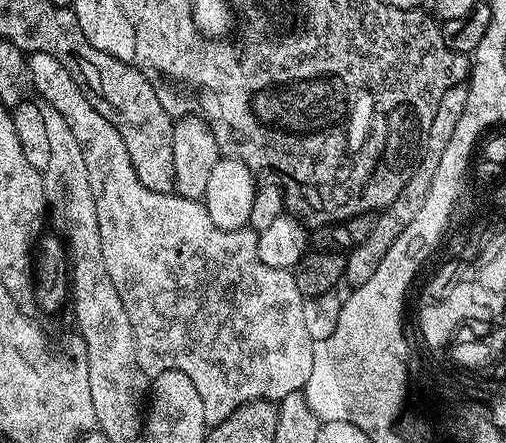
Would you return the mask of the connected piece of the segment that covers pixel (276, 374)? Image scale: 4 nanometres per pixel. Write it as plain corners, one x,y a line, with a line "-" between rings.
33,53
27,58
28,73
31,77
31,84
38,92
44,96
43,100
50,107
58,111
70,123
70,131
74,131
74,139
78,139
78,147
82,147
82,156
86,159
86,172
90,174
90,187
94,191
96,200
96,210
98,211
98,235
102,235
102,259
106,263
106,271
110,271
110,279
114,279
114,287
118,287
118,299
122,299
122,307
126,307
126,315
130,315
130,327
134,327
134,343
138,351
138,363
142,371
150,375
161,373
162,371
182,371
190,375
194,387
198,387
198,395
202,395
202,415
205,426
211,427
230,419
238,407
242,407
251,401
274,401
279,402
286,395
299,393
304,388
304,384
310,379
310,370
314,367
314,344
310,331
306,331
306,318
304,316
305,298
302,291
298,291
296,274
290,269
279,269
278,267
268,267
258,259
257,234
251,228
234,229
226,231
219,229
210,219
206,211
203,200
191,201
185,197
176,196
175,192
159,193
150,191
138,179
134,171
134,163
130,163
130,151
126,151
126,143
122,143
122,135
118,135
118,127
110,123
110,119
102,119
98,111
86,99
82,87
54,59
54,55
49,53

